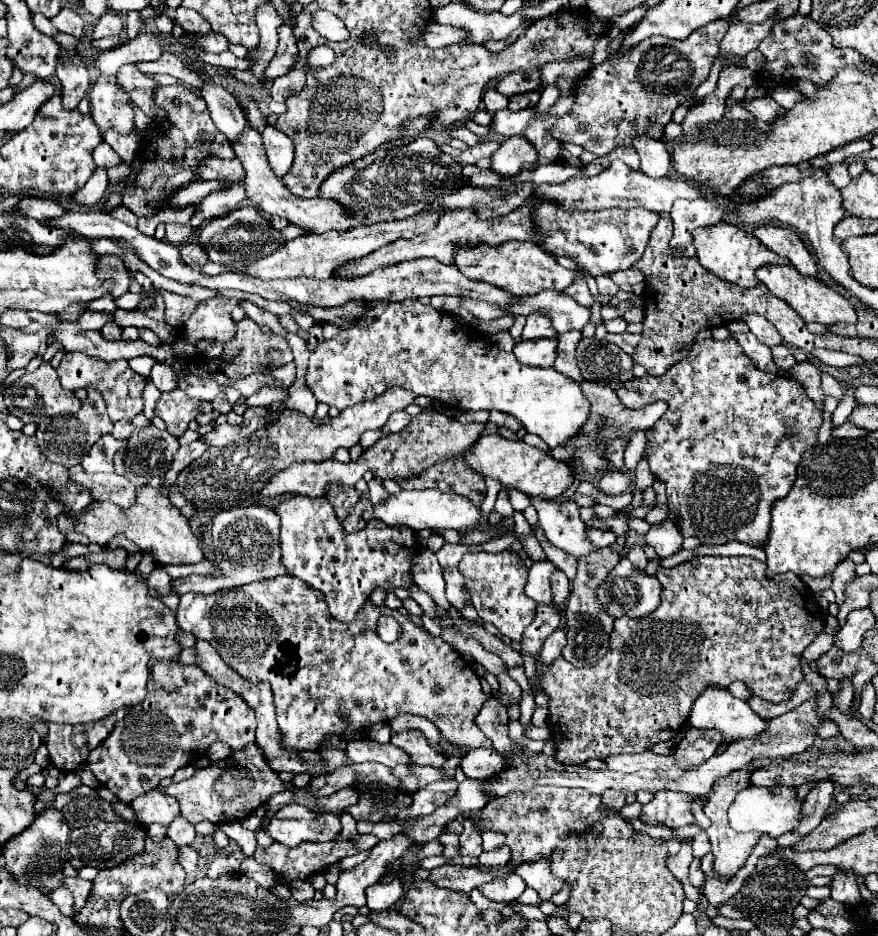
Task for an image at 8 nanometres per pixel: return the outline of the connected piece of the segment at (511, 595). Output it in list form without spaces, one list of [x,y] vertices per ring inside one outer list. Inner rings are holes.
[[[506,549],[502,553],[466,553],[458,565],[458,569],[466,577],[466,585],[472,595],[472,605],[478,611],[482,621],[496,625],[500,633],[510,637],[512,641],[522,639],[522,631],[534,621],[536,603],[530,601],[524,593],[524,585],[528,581],[528,571],[518,553]]]

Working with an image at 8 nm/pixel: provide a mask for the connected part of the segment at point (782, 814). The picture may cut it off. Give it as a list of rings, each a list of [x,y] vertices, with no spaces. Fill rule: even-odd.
[[[784,785],[746,787],[736,795],[734,803],[730,805],[728,819],[734,831],[758,831],[758,833],[768,833],[772,839],[776,839],[798,825],[800,807],[802,801],[796,799],[796,791],[792,787],[784,787]]]

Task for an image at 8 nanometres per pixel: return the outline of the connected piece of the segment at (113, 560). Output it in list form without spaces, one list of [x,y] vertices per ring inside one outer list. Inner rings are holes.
[[[122,547],[110,549],[110,559],[108,559],[108,561],[110,561],[110,567],[114,567],[114,569],[124,569],[126,557],[128,557],[126,549],[122,549]]]

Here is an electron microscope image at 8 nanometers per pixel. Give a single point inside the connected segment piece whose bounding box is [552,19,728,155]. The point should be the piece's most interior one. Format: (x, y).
(637, 92)

